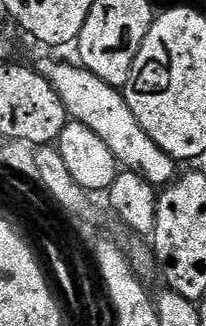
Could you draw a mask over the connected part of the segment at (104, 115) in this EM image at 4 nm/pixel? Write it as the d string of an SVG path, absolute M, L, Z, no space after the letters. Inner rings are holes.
M45 61L39 65L39 72L49 80L51 87L55 87L55 95L63 103L66 114L72 120L83 123L83 127L91 127L107 147L117 156L118 162L128 172L143 175L147 183L158 187L164 187L178 176L179 165L173 158L167 155L153 140L143 127L139 127L139 119L127 107L127 99L124 92L119 89L112 89L103 79L91 75L80 64L68 65L65 61Z

